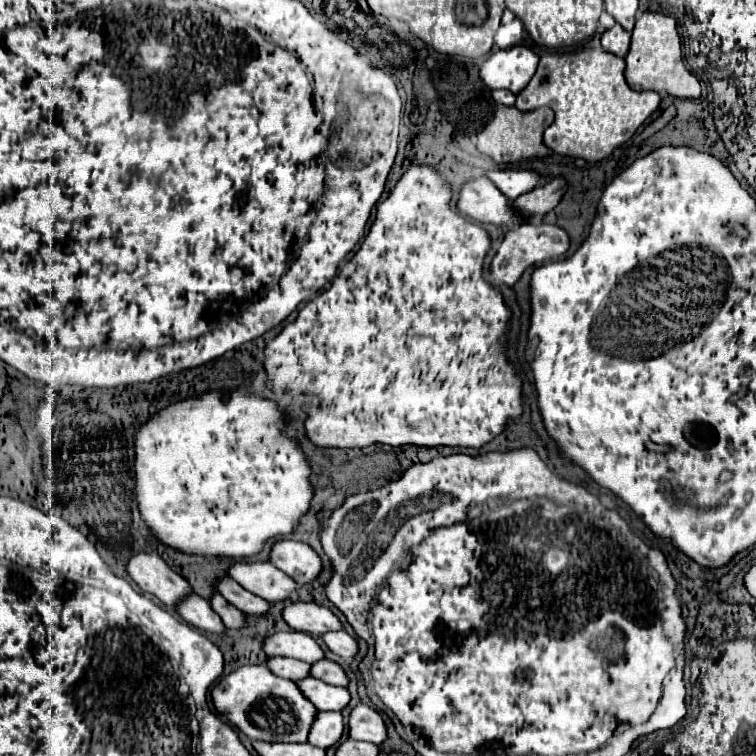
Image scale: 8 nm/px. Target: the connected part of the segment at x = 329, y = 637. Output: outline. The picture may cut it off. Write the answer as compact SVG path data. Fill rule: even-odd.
M335 631L335 633L325 633L323 641L327 643L327 647L337 653L339 657L345 659L353 659L359 653L359 643L355 637L351 637L347 631Z

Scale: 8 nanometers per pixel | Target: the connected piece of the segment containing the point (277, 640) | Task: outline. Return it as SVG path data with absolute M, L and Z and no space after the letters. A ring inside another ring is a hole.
M281 631L271 635L265 641L265 651L269 653L269 657L291 657L311 665L325 659L319 643L311 635L299 631Z

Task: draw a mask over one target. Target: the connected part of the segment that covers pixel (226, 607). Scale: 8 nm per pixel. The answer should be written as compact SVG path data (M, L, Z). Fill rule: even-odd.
M213 593L211 607L223 619L223 623L225 623L227 629L241 629L243 625L247 625L247 617L243 615L243 611L239 611L231 603L227 603L219 593Z

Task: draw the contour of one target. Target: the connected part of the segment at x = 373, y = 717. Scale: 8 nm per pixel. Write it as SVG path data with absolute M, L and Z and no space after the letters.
M357 705L351 711L349 735L355 741L369 741L381 745L387 739L387 727L375 709L367 705Z

